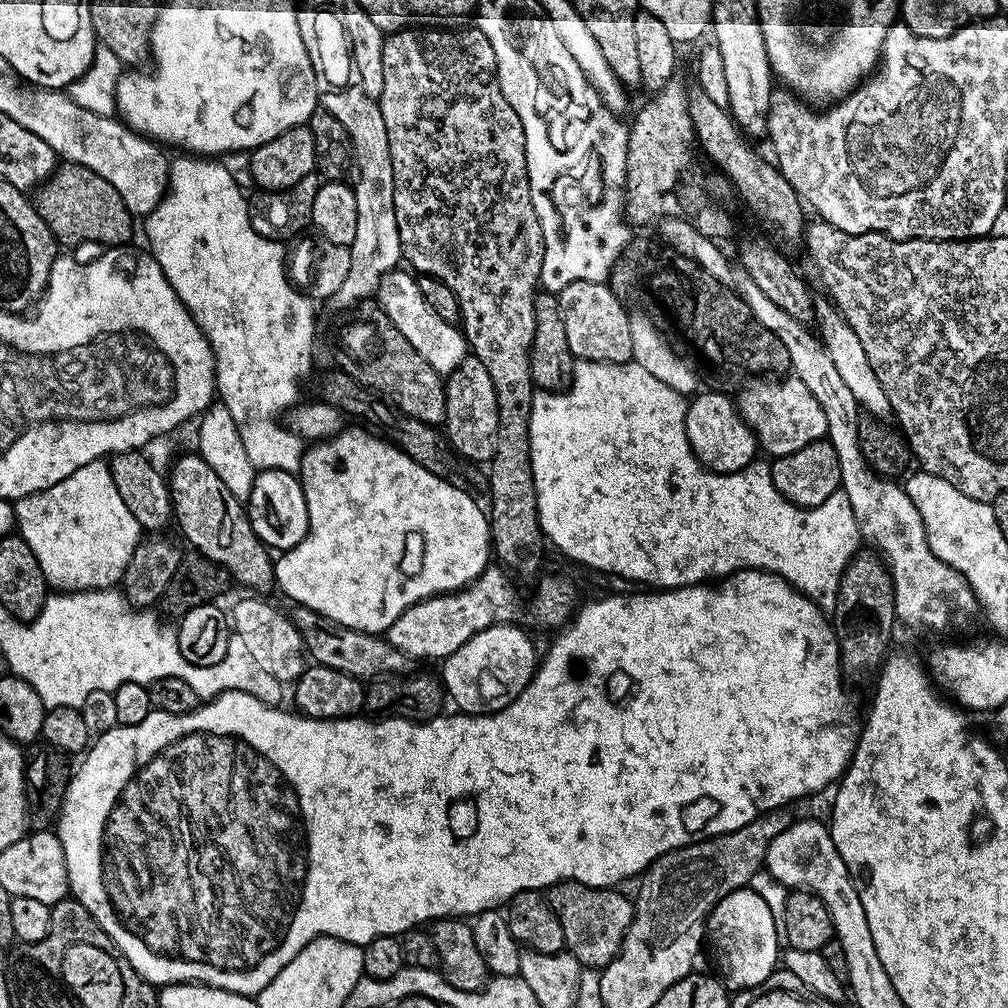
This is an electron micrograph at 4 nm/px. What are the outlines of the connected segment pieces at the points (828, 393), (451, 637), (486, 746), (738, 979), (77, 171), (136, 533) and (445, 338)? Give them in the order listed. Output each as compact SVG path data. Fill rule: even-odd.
M744 278L741 281L738 291L750 306L752 316L759 324L766 326L766 330L772 332L782 342L782 346L786 346L786 354L790 354L792 363L791 371L802 382L806 382L806 390L810 390L810 394L818 398L826 414L826 439L838 454L841 489L850 498L861 541L879 553L892 575L897 617L903 623L905 620L908 624L921 624L936 632L960 628L963 624L970 623L976 612L981 611L979 600L972 593L966 578L962 578L962 574L958 574L954 566L942 562L942 558L938 558L938 554L930 550L922 514L918 514L918 506L910 502L906 490L895 479L880 475L869 467L869 460L859 440L861 409L854 394L850 394L846 382L842 382L834 362L830 362L830 354L820 338L813 333L811 336L809 329L790 318L786 310L774 306L774 302L770 302L770 298L766 298L766 294L762 294L762 290L758 290L752 280Z
M489 566L478 579L471 580L467 586L456 592L441 592L438 596L420 600L406 609L389 626L386 633L388 644L397 648L406 658L412 659L413 656L416 660L437 660L437 662L447 660L450 654L454 654L454 650L458 650L470 638L474 638L474 634L495 624L507 624L513 619L512 615L516 612L516 592L508 579L509 573L503 567Z
M744 568L741 572L734 572L730 576L717 579L715 582L692 584L689 588L669 588L667 590L641 590L632 595L601 595L601 600L592 600L588 605L581 607L569 619L566 626L555 633L548 653L543 653L532 680L500 712L487 714L441 714L433 720L417 722L403 720L397 716L387 718L345 718L343 720L315 720L309 716L301 716L295 710L283 712L283 707L273 706L254 698L245 692L223 692L220 696L211 697L207 702L201 703L190 712L174 714L173 712L153 711L142 722L134 726L112 726L109 732L91 741L90 747L83 753L80 768L73 771L72 779L68 781L68 789L64 795L64 805L60 807L58 817L58 835L60 845L64 851L66 874L68 875L68 891L71 899L78 901L102 926L102 930L110 937L115 951L123 959L130 962L133 970L140 975L141 980L148 980L153 986L166 984L208 984L211 988L221 988L239 996L259 996L261 990L280 973L282 966L298 954L319 936L333 936L351 944L361 946L369 944L379 936L400 936L413 931L417 926L427 925L433 920L445 918L475 918L482 912L490 912L507 905L512 897L519 892L533 890L547 890L553 884L562 880L577 880L586 886L595 888L611 888L619 885L619 880L628 880L639 877L652 861L662 854L673 852L693 844L699 840L706 840L710 836L721 836L727 832L737 832L753 824L761 814L775 812L777 808L791 805L791 800L800 800L803 796L812 796L815 792L823 790L827 784L835 785L843 776L845 768L856 753L856 745L862 731L861 721L856 721L856 708L848 701L848 692L844 689L845 681L840 670L840 646L835 627L830 623L826 612L820 608L816 601L800 592L794 585L789 584L783 577L762 569Z
M749 887L726 892L712 907L706 921L706 936L710 944L712 940L720 955L719 975L729 989L741 990L767 985L770 974L777 971L782 947L775 933L775 922L766 900Z
M61 163L56 171L35 189L34 203L36 212L40 215L46 227L51 230L61 245L64 244L100 244L99 246L124 246L132 236L132 211L122 202L122 194L106 182L106 178L98 178L94 170L86 170L81 164Z
M104 460L90 462L70 478L15 501L14 524L26 546L34 550L44 579L62 592L116 588L142 539L140 523L122 502L112 469Z
M397 266L382 278L375 295L378 306L388 315L390 322L402 330L402 338L406 338L406 342L410 342L410 346L414 346L414 350L418 350L418 354L422 354L436 372L453 372L470 352L464 333L456 324L442 322L442 318L426 306L426 298L422 298L422 290L418 290L417 277L411 271L403 272L402 269Z

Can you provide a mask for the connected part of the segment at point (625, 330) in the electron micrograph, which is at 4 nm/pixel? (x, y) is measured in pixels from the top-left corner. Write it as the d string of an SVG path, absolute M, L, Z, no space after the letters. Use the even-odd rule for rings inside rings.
M598 281L571 282L558 293L562 306L562 322L566 326L566 338L576 360L593 360L603 364L626 364L632 360L632 343L630 342L630 312L625 301L612 291L607 283Z

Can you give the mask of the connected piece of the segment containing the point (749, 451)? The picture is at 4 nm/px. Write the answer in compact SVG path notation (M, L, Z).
M702 392L691 397L686 414L686 434L694 454L705 468L713 472L725 474L743 472L747 464L757 459L756 436L747 422L740 417L731 395Z

